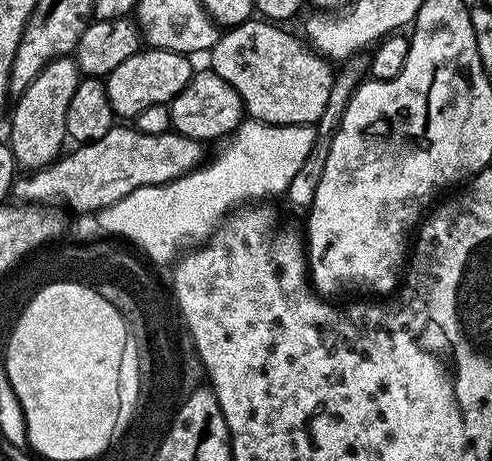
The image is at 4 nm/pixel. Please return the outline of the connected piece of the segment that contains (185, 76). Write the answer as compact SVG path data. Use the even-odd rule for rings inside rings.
M156 47L140 49L125 57L125 61L121 61L121 65L113 69L113 73L105 76L109 105L115 116L123 121L134 121L141 109L149 109L149 105L170 104L177 93L181 93L181 89L189 85L193 74L191 63L192 60L186 55Z

